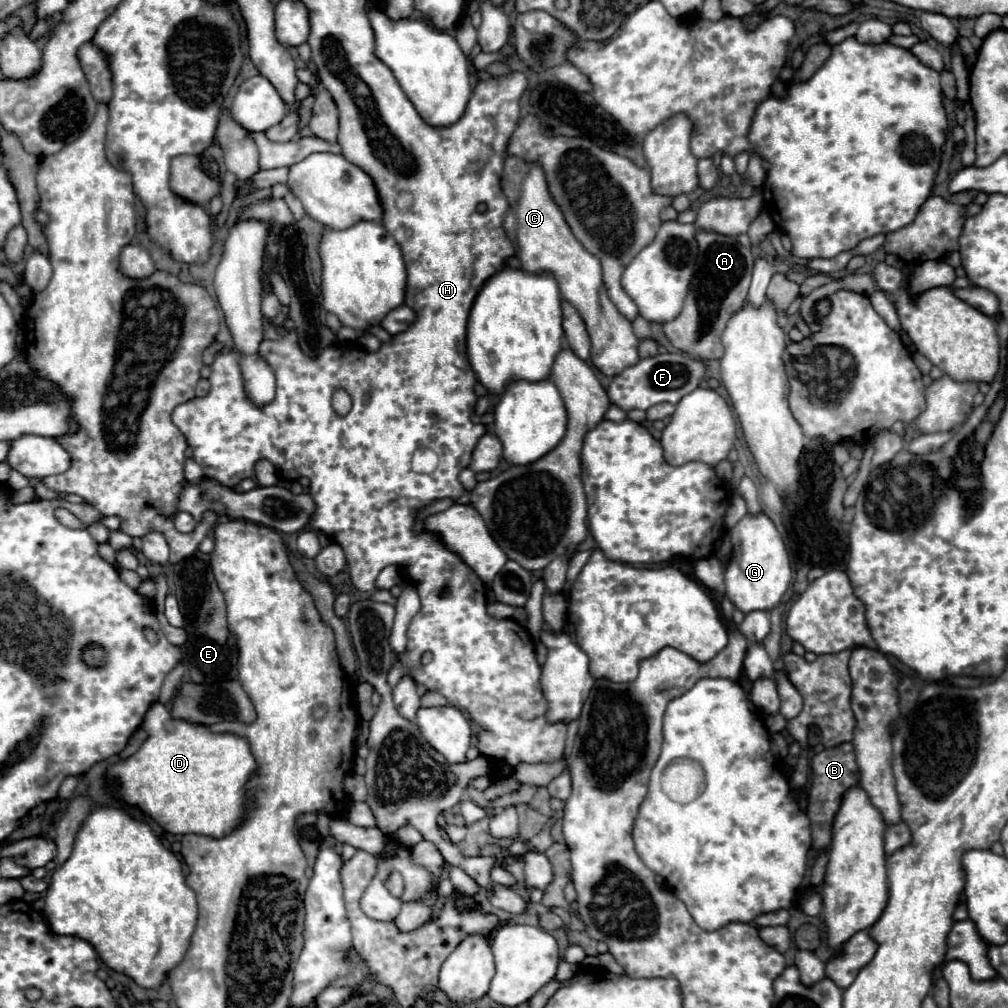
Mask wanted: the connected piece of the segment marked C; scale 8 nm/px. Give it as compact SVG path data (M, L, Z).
M507 157L503 169L503 193L509 201L509 221L505 219L505 231L513 231L513 243L517 247L517 257L521 267L529 273L551 273L559 283L559 293L567 299L587 325L591 339L591 363L607 377L619 375L623 369L637 365L637 345L639 339L617 307L607 297L607 289L601 277L601 263L591 255L571 233L563 219L561 209L553 203L543 169L535 163L525 163L517 157Z

